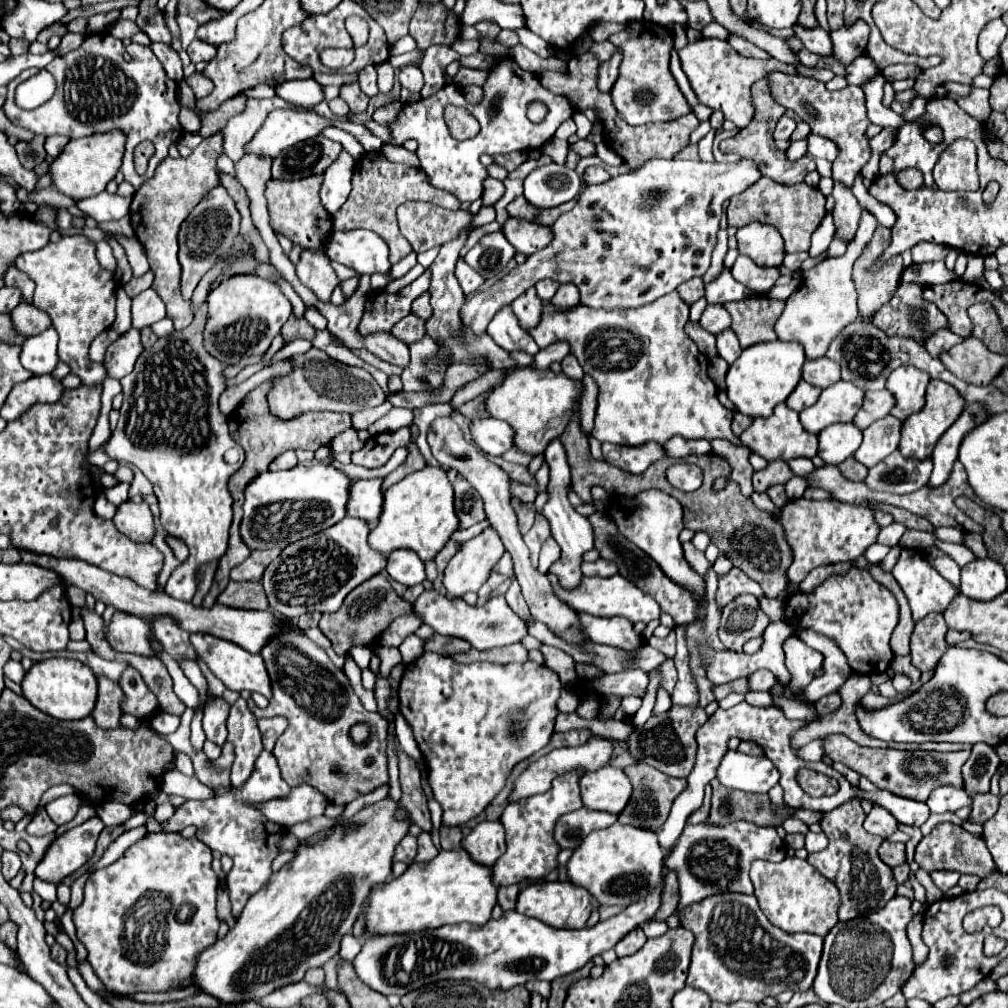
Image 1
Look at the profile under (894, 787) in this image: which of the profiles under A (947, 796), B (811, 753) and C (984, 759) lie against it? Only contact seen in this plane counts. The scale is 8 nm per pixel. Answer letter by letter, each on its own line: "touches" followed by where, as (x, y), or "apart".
A: touches (943, 784)
B: touches (824, 746)
C: touches (961, 768)

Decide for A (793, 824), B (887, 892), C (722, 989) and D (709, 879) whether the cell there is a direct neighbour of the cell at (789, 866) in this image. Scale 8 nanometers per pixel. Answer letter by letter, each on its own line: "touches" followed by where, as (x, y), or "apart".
A: apart
B: touches (831, 882)
C: touches (777, 926)
D: touches (760, 859)

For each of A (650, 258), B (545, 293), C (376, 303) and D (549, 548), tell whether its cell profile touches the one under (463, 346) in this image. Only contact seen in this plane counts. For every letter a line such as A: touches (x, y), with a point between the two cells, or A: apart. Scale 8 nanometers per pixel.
A: touches (463, 325)
B: apart
C: touches (430, 279)
D: apart

